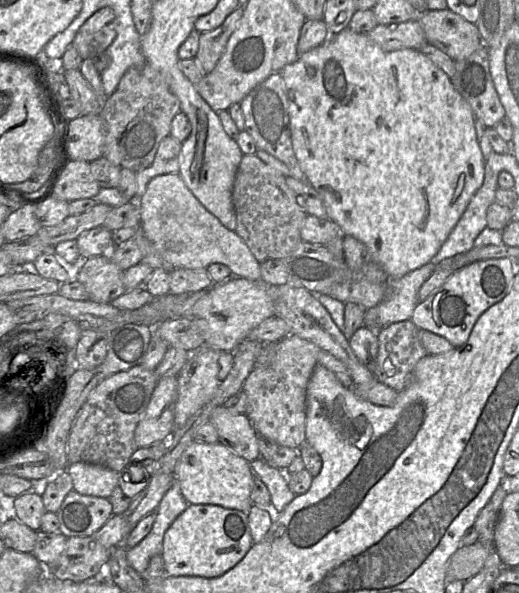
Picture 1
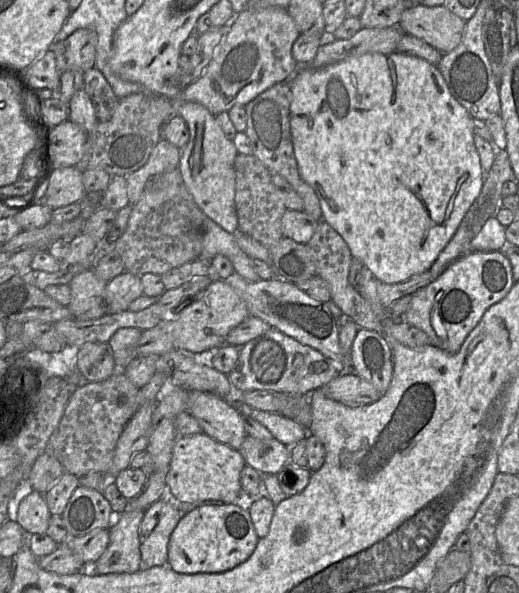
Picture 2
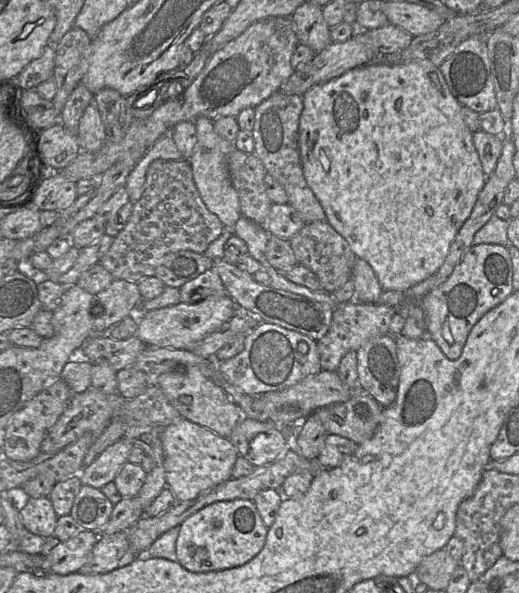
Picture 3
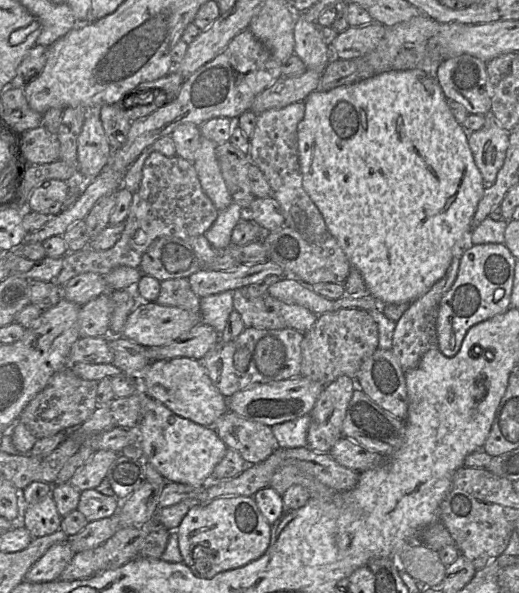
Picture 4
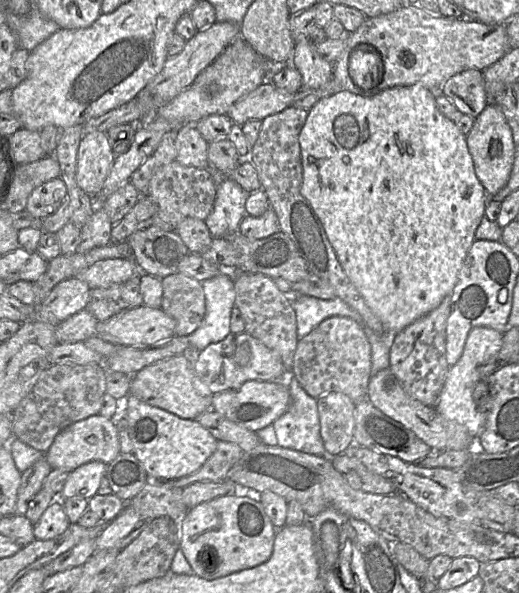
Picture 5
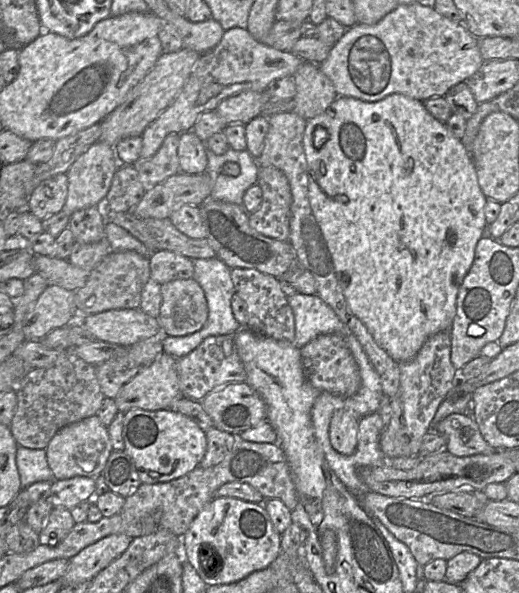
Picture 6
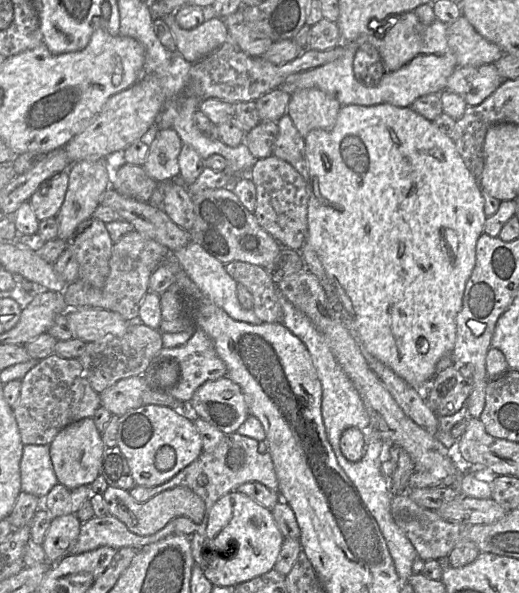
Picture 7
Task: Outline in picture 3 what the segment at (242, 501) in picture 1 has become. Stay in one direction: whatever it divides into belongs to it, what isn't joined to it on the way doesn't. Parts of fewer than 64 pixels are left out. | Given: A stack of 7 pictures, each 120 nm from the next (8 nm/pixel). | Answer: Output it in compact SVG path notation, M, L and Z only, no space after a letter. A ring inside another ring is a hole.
M181 417L161 429L160 439L164 452L166 486L171 489L177 503L196 499L200 494L229 480L239 457L229 438Z

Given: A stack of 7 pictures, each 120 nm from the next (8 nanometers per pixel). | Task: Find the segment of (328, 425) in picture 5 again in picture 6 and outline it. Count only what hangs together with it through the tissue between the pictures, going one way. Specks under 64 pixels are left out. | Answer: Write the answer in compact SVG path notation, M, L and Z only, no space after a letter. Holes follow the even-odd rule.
M346 409L336 410L329 425L332 447L341 454L353 454L357 448L359 418Z

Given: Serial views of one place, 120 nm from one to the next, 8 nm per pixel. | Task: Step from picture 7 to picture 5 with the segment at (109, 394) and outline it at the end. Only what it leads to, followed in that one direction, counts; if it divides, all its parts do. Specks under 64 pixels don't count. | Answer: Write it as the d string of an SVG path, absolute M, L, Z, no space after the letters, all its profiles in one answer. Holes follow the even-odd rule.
M189 355L173 356L144 367L132 376L129 393L146 404L161 408L188 420L196 420L200 414L211 409L213 398L211 391L195 373L193 369L193 357Z

